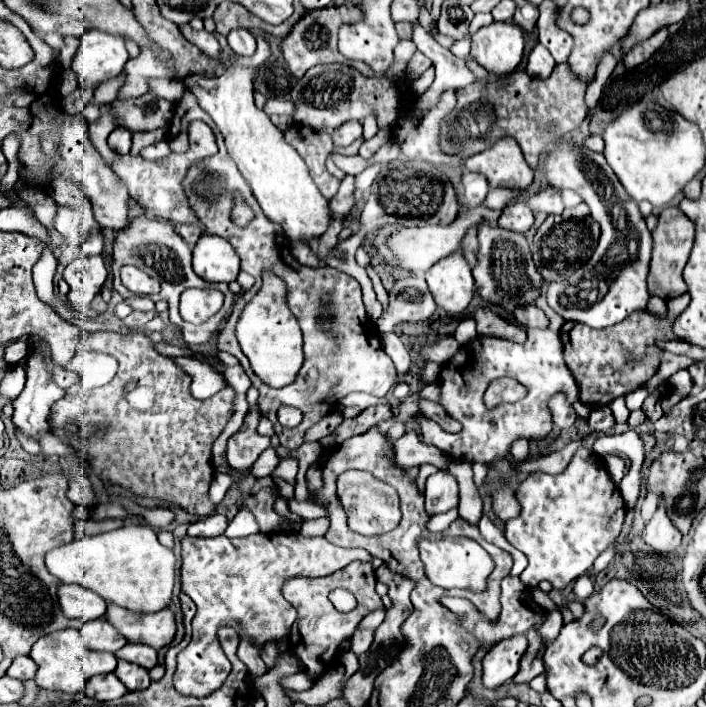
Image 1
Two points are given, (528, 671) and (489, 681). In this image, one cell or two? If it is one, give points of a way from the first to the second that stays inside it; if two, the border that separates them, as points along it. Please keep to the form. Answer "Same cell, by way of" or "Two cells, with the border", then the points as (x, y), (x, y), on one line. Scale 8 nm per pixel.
Two cells, with the border (512, 683), (514, 675), (519, 671), (520, 661), (526, 654), (526, 649), (528, 649), (529, 639), (527, 634)

